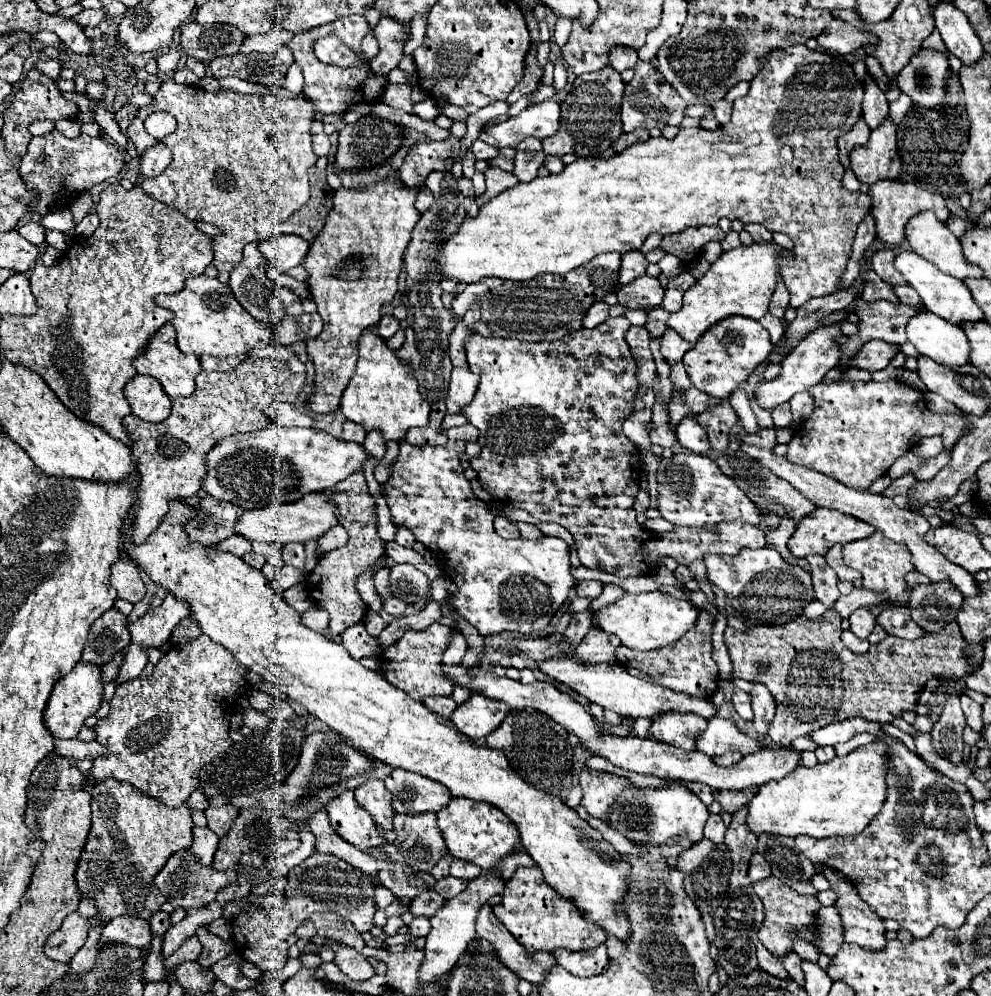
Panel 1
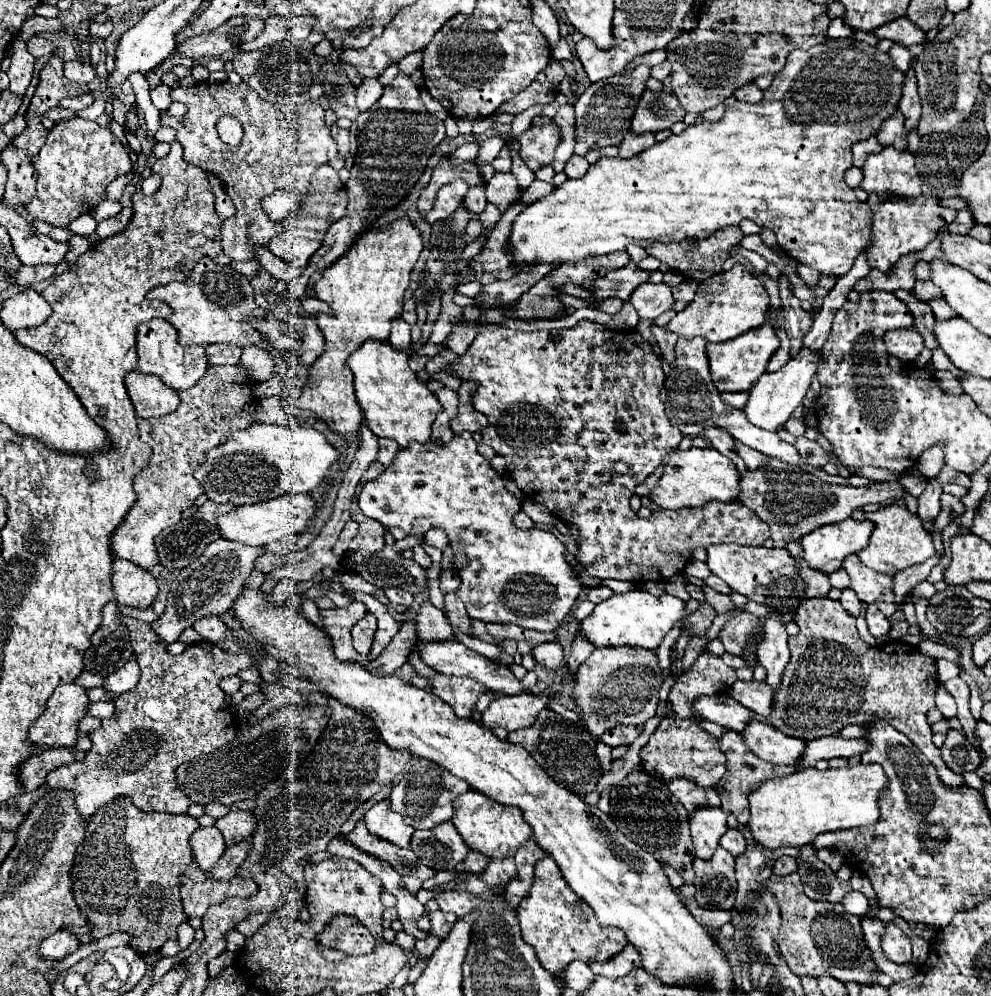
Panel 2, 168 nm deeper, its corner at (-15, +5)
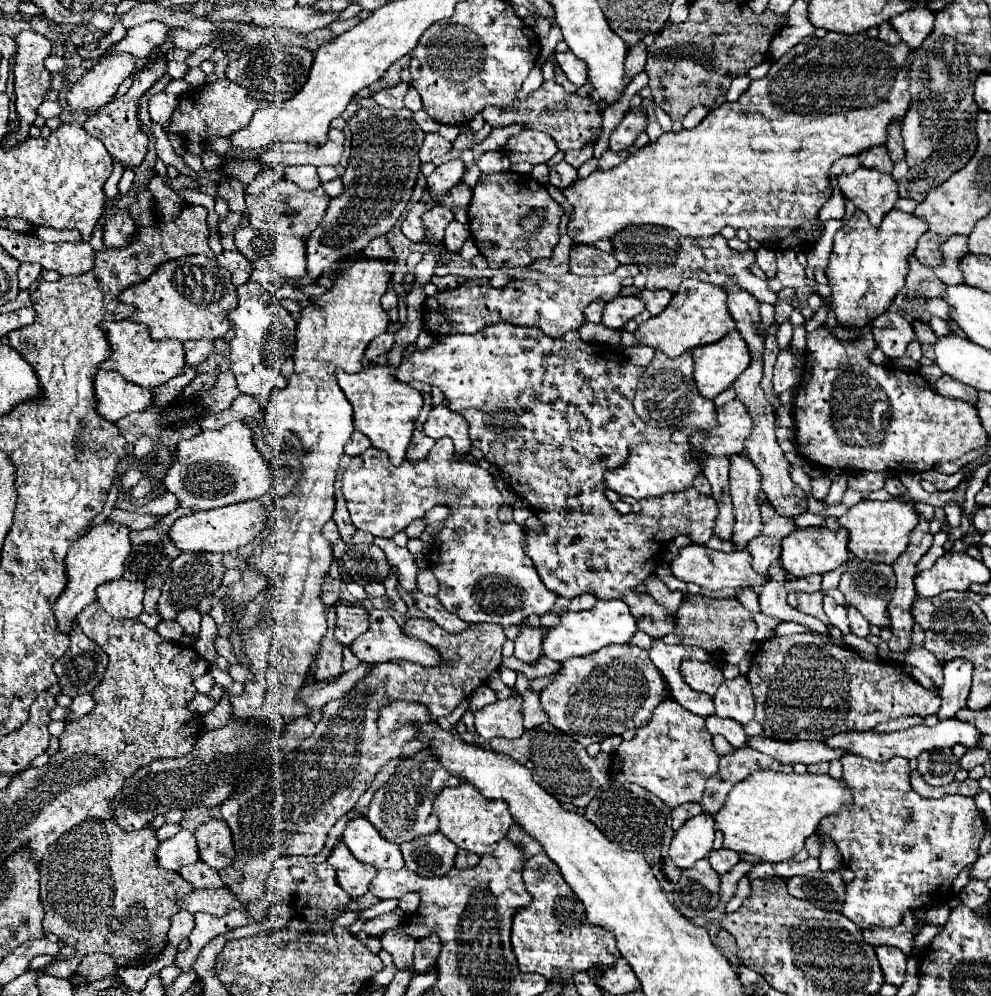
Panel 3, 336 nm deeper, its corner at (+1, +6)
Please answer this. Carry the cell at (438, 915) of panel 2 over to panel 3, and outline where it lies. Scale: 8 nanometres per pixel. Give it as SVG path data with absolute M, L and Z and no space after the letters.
M430 935L430 937L422 939L416 945L416 951L414 951L414 971L424 973L424 969L434 967L436 959L438 959L438 953L440 953L440 941L438 941L436 935Z

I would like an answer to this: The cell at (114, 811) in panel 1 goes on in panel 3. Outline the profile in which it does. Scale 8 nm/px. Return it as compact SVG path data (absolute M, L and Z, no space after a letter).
M86 819L48 847L48 853L40 861L40 903L44 905L42 925L46 933L54 933L64 945L74 947L76 955L44 965L46 973L68 979L76 973L76 965L80 965L82 957L88 953L108 953L108 957L116 961L116 967L142 967L166 947L170 919L180 911L176 901L194 889L178 873L166 871L156 863L158 845L160 841L148 827L128 833L112 819Z

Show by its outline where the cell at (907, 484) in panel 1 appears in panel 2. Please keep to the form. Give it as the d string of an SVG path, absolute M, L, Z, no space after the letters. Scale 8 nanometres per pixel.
M772 458L770 464L764 466L764 470L746 470L740 480L740 490L740 502L754 510L766 524L770 524L776 548L784 548L788 542L802 538L804 534L824 524L842 522L850 518L854 510L866 504L886 504L892 498L906 496L906 490L898 482L882 482L866 488L838 486L776 458Z

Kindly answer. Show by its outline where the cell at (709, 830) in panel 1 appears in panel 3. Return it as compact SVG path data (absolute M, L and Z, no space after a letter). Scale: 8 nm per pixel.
M720 849L720 851L712 851L710 857L708 857L712 869L720 875L728 873L738 861L740 861L740 855L734 853L734 851L728 851L728 849Z

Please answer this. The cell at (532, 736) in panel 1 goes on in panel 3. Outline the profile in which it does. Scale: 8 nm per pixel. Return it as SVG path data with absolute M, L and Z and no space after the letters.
M532 729L514 741L496 737L490 741L490 749L512 757L520 765L528 765L538 785L542 785L560 803L572 803L578 809L584 809L588 801L596 795L598 787L610 781L610 755L600 753L596 757L590 757L580 743L564 733L544 733L540 729Z

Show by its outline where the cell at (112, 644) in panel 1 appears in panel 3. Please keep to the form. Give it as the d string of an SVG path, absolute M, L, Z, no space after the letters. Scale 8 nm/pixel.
M74 621L70 633L70 649L64 653L60 663L54 665L62 693L68 697L90 693L102 681L106 665L106 653L94 641L90 641Z

